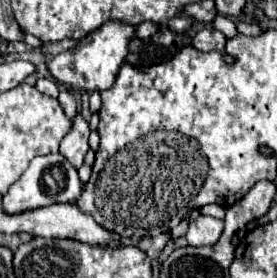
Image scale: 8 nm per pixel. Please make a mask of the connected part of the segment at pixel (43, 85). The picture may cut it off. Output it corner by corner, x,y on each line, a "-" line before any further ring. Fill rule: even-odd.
38,79
36,81
36,89
40,91
40,93
44,93
44,95
50,95
50,97
56,97
58,95
58,85
56,85
56,81
54,79

